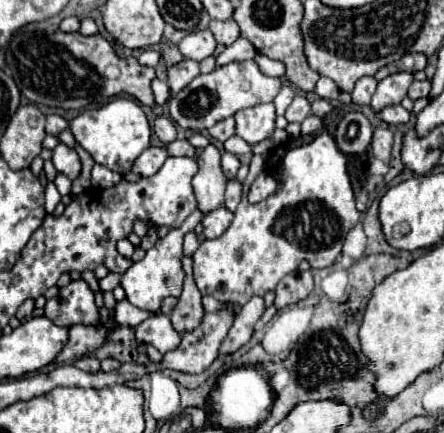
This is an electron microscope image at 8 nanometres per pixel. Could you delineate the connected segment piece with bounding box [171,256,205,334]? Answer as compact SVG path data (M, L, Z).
M183 258L183 270L185 270L185 286L183 286L183 294L177 302L177 306L171 312L171 324L179 334L191 332L193 328L197 328L201 324L201 318L205 314L203 304L201 304L201 292L195 288L193 276L191 276L191 258Z

